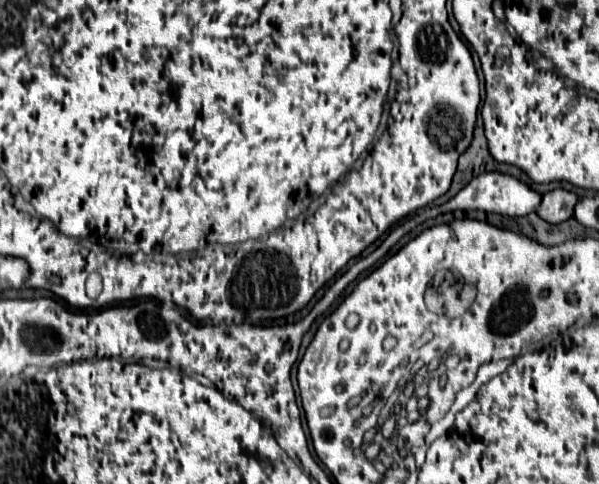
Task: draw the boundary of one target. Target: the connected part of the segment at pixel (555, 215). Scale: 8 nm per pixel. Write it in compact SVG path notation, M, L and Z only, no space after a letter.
M555 189L543 195L543 201L539 205L539 215L549 223L561 223L573 217L575 205L579 197L565 189Z

